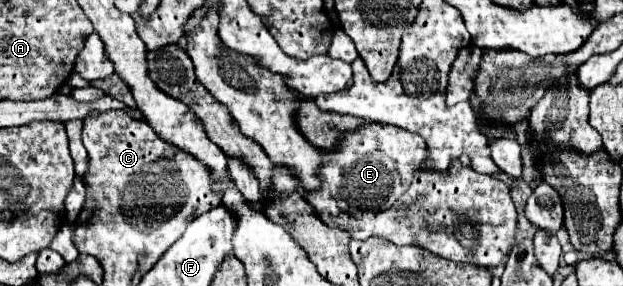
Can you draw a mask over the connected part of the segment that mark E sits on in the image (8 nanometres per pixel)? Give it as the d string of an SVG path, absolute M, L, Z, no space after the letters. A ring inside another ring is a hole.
M368 122L356 132L344 132L342 142L328 152L330 156L324 160L320 172L322 188L304 194L304 198L328 226L340 224L354 240L384 236L398 246L414 244L442 258L484 268L488 266L488 242L500 242L500 256L504 256L516 242L518 214L508 186L488 174L478 174L472 168L462 166L458 160L452 162L446 176L420 172L418 164L426 160L426 144L418 134L398 126ZM454 218L472 218L476 222L480 230L480 244L476 250L462 248L456 238L444 230L454 224ZM424 224L430 224L438 232L428 234L422 230Z

